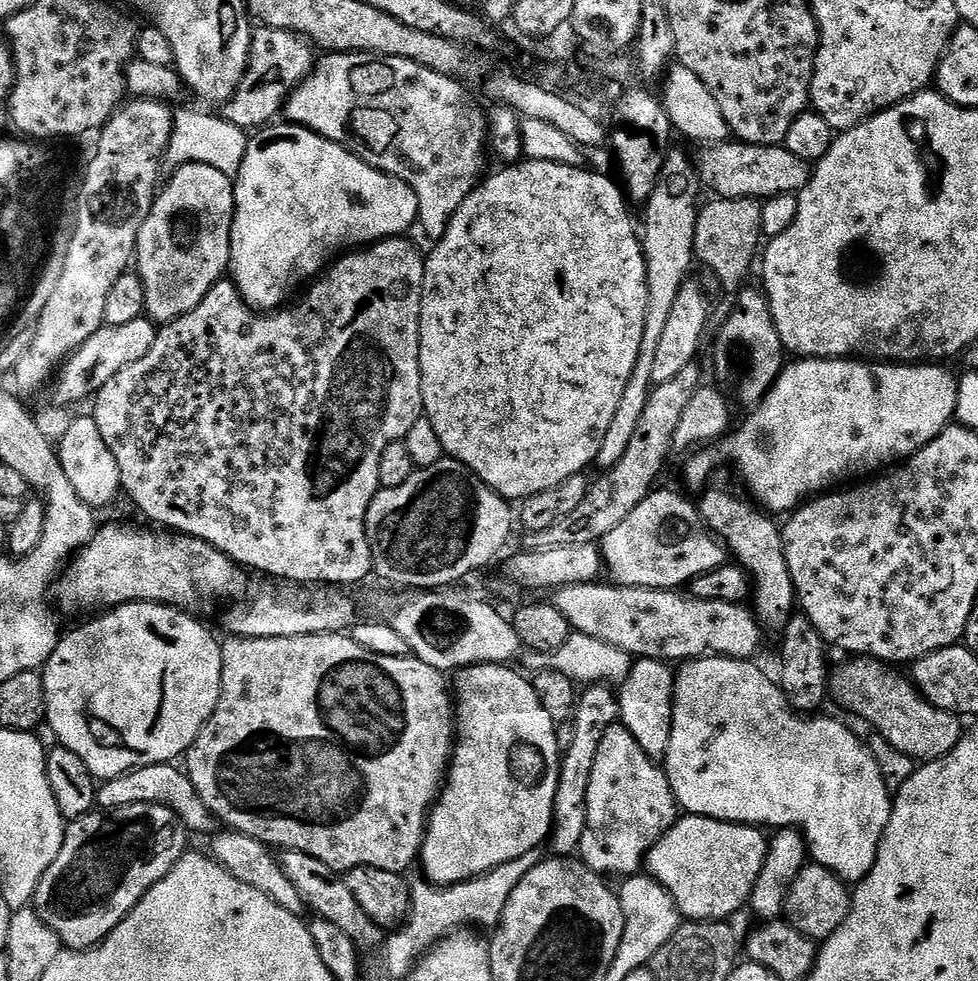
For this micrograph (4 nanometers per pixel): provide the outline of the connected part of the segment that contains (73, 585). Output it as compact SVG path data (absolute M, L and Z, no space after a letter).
M108 524L92 541L73 555L58 580L60 600L72 608L111 610L122 604L169 604L172 608L197 610L219 600L236 602L248 588L245 569L214 546L193 536L169 534L164 530L147 532Z

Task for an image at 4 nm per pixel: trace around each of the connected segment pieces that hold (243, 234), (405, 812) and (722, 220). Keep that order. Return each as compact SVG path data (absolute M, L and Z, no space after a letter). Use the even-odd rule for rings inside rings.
M291 122L280 123L273 123L271 126L257 131L249 139L246 158L240 167L240 175L235 177L234 180L236 217L232 219L230 279L242 294L245 302L251 308L257 310L276 310L281 306L287 305L289 303L288 295L299 286L300 280L306 279L307 276L312 276L311 278L319 277L329 267L330 261L337 254L343 253L345 250L355 249L357 246L371 246L381 240L403 237L407 233L404 231L411 224L415 225L420 215L418 198L414 194L414 190L410 190L410 186L406 186L406 182L402 182L398 178L394 178L385 172L380 172L374 166L362 162L353 152L347 152L341 144L330 142L324 136L319 136L317 132L311 132L308 128L301 128L299 124Z
M323 632L322 634L310 634L309 636L295 636L294 638L250 638L249 636L228 636L220 645L222 650L222 686L218 706L214 714L202 726L198 738L186 753L186 771L196 793L202 798L202 802L221 825L227 826L233 832L250 834L250 838L260 840L264 844L276 850L302 850L302 854L310 854L310 858L318 858L318 862L326 862L341 874L346 874L358 866L374 866L378 870L390 870L401 874L407 873L407 868L417 863L420 855L420 847L424 844L424 830L428 827L430 809L438 799L438 793L446 779L449 763L452 759L454 747L454 696L450 691L450 680L445 673L439 672L434 666L426 662L407 656L383 656L382 654L370 654L370 650L362 650L358 642L352 640L351 635L339 632Z
M712 198L700 208L694 230L696 260L716 275L716 280L726 291L735 293L745 283L752 263L757 263L762 243L762 203L750 198Z

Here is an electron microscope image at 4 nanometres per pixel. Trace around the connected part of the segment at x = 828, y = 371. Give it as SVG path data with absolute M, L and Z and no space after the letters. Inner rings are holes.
M800 358L792 363L789 363L785 367L780 377L777 378L776 385L768 391L760 404L755 407L753 412L756 413L740 429L737 427L731 434L725 435L722 443L719 445L719 447L721 446L721 454L726 459L733 460L736 463L736 468L740 471L741 478L744 479L745 485L743 484L743 487L750 493L751 499L772 514L777 514L776 512L784 512L783 514L791 513L809 498L831 489L833 485L843 485L840 484L843 480L848 480L851 476L858 475L863 468L868 472L872 472L868 474L876 474L881 470L887 469L889 466L899 465L901 462L907 460L909 456L914 455L922 446L929 444L933 438L941 433L942 429L948 427L955 417L959 381L955 375L952 376L944 369L947 367L940 364L861 362L856 358Z

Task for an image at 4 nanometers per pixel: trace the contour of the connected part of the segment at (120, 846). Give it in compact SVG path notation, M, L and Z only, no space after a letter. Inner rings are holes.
M135 804L107 810L93 810L80 820L73 820L64 829L62 850L50 862L50 870L42 874L34 907L36 913L58 934L61 945L68 950L94 948L101 944L122 923L134 906L189 851L190 833L174 810L157 804Z

